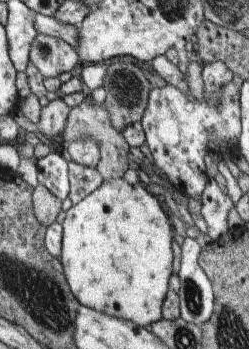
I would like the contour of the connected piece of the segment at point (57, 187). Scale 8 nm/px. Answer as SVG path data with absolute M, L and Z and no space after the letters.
M51 151L47 156L37 159L38 183L44 185L61 202L69 197L69 165L66 155Z

